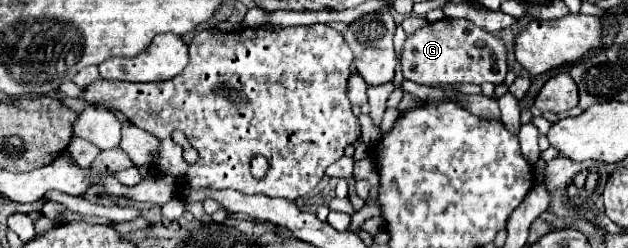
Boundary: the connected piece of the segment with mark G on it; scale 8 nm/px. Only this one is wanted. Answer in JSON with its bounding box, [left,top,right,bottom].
[402,18,506,86]

